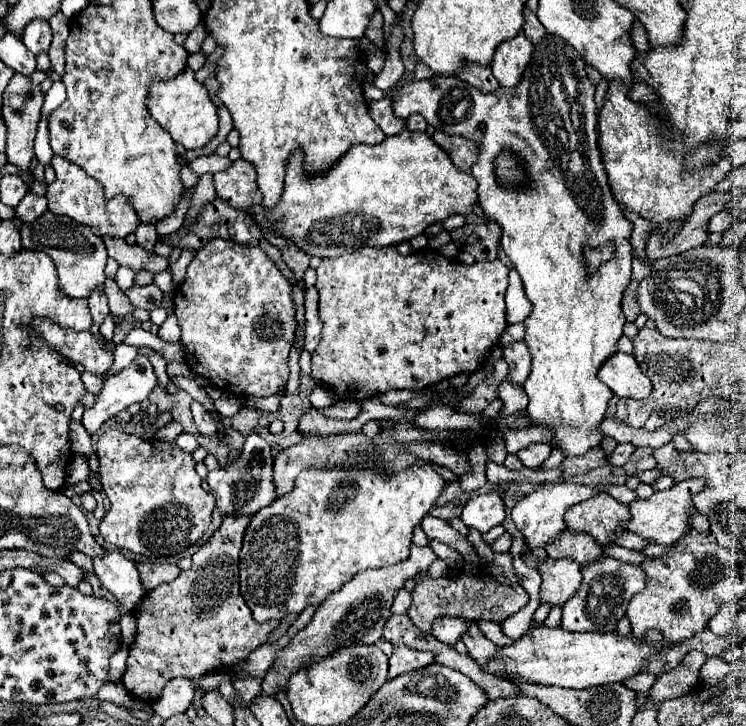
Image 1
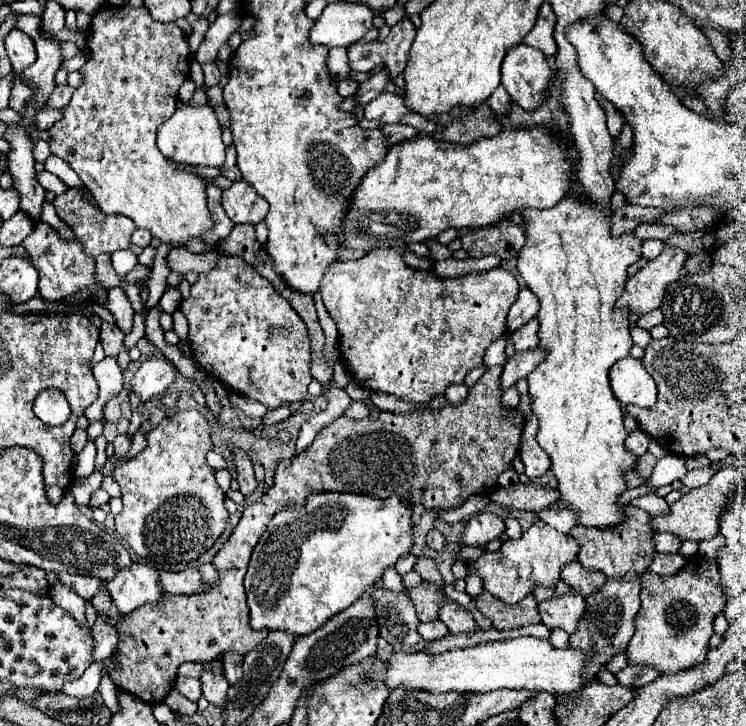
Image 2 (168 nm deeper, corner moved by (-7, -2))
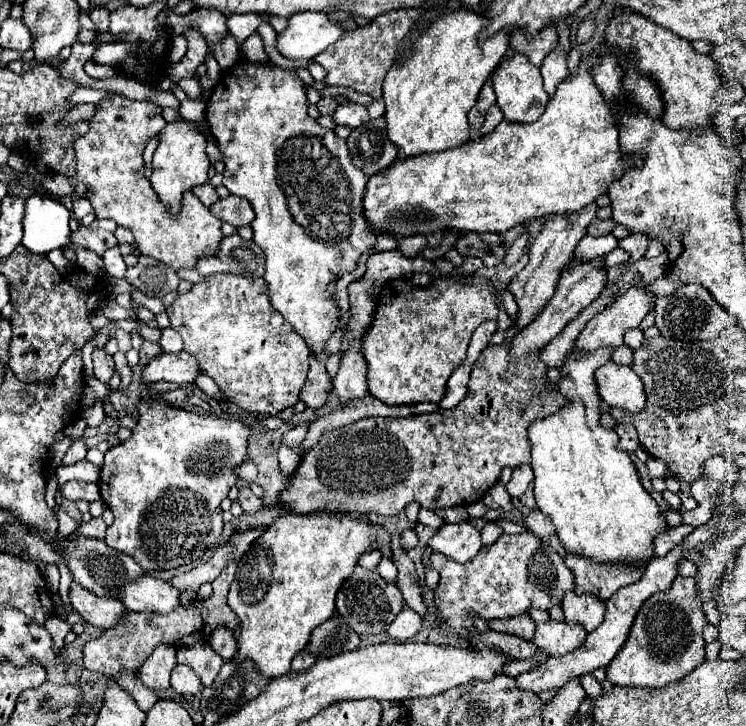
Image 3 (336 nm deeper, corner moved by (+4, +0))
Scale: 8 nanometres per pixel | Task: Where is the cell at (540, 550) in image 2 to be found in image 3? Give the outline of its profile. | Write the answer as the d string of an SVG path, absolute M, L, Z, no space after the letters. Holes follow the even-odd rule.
M529 530L513 536L501 534L495 544L483 546L481 552L465 564L459 564L441 552L431 552L431 566L441 574L439 586L435 588L439 616L445 620L447 632L457 634L461 640L473 630L471 614L491 620L527 614L529 608L549 610L551 606L561 604L561 596L567 590L575 588L573 572L565 566L563 558Z

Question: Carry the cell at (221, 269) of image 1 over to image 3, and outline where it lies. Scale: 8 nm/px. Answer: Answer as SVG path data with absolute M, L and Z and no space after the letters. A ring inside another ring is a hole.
M227 272L211 274L203 282L195 282L189 292L179 294L167 308L167 316L171 320L171 328L183 338L183 350L197 358L201 372L215 380L229 402L265 416L273 416L289 406L295 406L309 370L309 348L293 326L281 316L281 312L273 308L265 294L265 286L259 280Z

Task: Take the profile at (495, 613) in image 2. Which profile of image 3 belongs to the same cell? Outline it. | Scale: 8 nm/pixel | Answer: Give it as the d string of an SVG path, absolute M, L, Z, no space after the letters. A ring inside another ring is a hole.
M529 614L523 616L513 616L513 618L497 618L497 620L487 620L487 626L495 632L507 632L521 636L525 640L533 640L535 634L535 622L531 620Z

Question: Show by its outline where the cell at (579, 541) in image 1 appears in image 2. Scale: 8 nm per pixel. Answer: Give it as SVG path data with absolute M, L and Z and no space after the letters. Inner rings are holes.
M572 562L568 566L564 566L562 570L562 580L572 588L576 590L578 594L582 594L584 598L588 598L590 594L594 594L596 590L600 590L606 582L604 574L600 572L592 572L592 570L586 570L584 566L580 566L580 562Z

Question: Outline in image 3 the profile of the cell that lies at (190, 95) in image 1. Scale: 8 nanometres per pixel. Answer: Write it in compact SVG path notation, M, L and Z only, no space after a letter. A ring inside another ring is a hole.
M181 118L177 122L167 122L165 128L157 134L157 140L159 140L159 146L153 156L151 184L153 184L155 192L159 194L161 202L165 202L171 212L177 212L179 204L181 204L181 194L185 190L191 190L193 186L209 180L209 176L207 176L209 156L205 152L207 138L199 132L195 122Z

